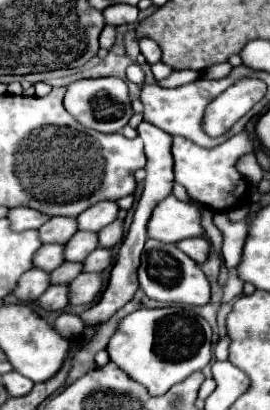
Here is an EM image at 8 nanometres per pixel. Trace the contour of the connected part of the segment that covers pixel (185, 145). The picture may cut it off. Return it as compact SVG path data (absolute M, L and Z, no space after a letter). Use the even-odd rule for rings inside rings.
M247 133L235 135L235 137L227 139L225 143L221 143L219 147L213 147L213 149L203 149L185 137L174 136L171 152L174 160L175 181L187 189L191 199L203 203L205 207L213 207L215 211L231 209L235 205L245 203L247 185L243 181L243 175L235 169L235 163L241 155L251 153L251 151L253 151L253 145L251 145L251 139ZM189 155L195 155L199 161L189 157Z

